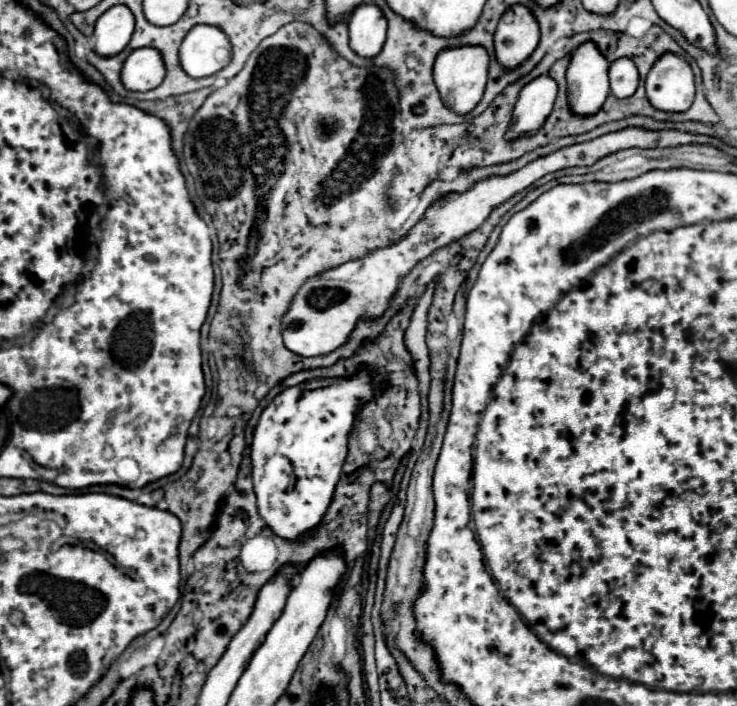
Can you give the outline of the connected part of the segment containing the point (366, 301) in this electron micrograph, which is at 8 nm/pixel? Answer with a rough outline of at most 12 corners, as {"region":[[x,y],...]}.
{"region":[[625,128],[449,194],[401,242],[309,278],[285,314],[301,356],[385,314],[401,278],[545,174],[625,148],[721,142]]}

